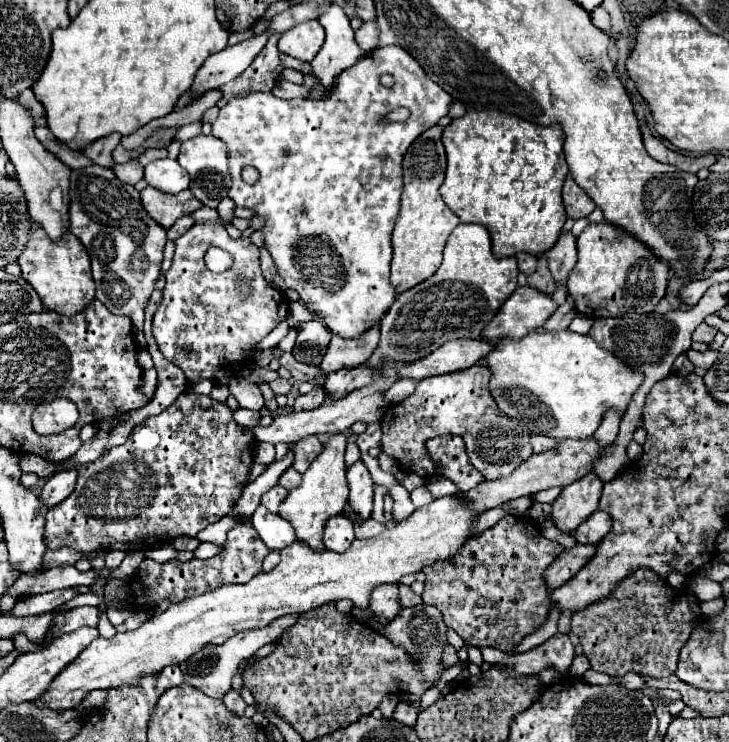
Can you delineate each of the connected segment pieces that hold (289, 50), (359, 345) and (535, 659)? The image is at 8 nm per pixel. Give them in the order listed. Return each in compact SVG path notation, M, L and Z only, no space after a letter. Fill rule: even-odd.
M309 20L309 22L297 24L295 28L281 34L279 50L297 60L311 62L315 58L315 54L321 50L323 40L325 40L325 32L323 32L321 24L317 20Z
M379 324L371 326L369 330L365 330L365 334L359 334L357 338L333 336L321 362L321 368L325 372L333 372L339 368L361 366L363 362L369 360L377 344L379 344Z
M557 632L551 636L545 644L523 652L523 654L505 654L493 648L481 648L483 660L489 664L505 664L509 668L515 668L517 674L537 674L543 668L553 668L561 674L567 674L571 670L573 658L575 658L575 648L571 640Z

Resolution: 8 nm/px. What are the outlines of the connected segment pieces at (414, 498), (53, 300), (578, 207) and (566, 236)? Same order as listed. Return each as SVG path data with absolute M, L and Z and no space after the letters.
M423 486L423 488L415 488L413 492L411 492L411 502L415 504L415 508L421 508L421 506L425 506L425 504L429 504L433 500L433 496L429 494L429 490Z
M31 220L29 242L19 256L21 276L35 288L43 306L47 310L55 310L57 314L75 316L77 312L85 310L89 302L95 298L95 282L91 278L91 262L87 250L81 246L79 238L71 232L65 232L57 242L53 242L41 226Z
M567 176L563 184L563 204L565 204L567 216L575 220L589 216L595 208L595 202L585 194L585 190L581 190L581 186L577 186L577 182L571 176Z
M563 232L559 240L555 242L555 246L547 252L547 260L549 260L549 270L555 282L565 282L577 262L575 236L571 232Z

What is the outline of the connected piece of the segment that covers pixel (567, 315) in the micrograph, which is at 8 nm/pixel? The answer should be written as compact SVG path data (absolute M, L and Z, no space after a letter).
M563 304L563 306L559 306L555 312L553 312L553 316L543 324L543 328L545 330L567 330L569 328L569 324L571 324L571 320L577 316L577 310L575 310L575 306L571 306L571 304Z

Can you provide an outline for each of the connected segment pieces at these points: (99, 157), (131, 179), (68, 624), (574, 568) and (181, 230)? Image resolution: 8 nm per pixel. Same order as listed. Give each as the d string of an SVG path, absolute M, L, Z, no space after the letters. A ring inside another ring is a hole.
M109 134L101 140L95 140L91 142L89 146L83 148L83 154L89 156L95 164L99 166L105 166L105 168L113 168L113 158L111 158L111 152L113 148L119 144L121 140L121 134Z
M115 164L113 172L121 182L127 182L127 184L137 184L143 178L141 164Z
M79 606L79 608L67 610L59 616L55 616L55 620L51 624L51 632L53 632L53 636L59 636L65 632L73 632L81 626L97 626L97 618L99 618L99 608Z
M575 544L573 548L565 550L547 570L545 570L545 582L551 590L563 586L569 578L573 578L595 554L597 544Z
M183 216L183 218L179 218L179 220L167 230L167 240L177 240L177 238L183 236L193 224L195 224L195 222L193 222L191 216Z

